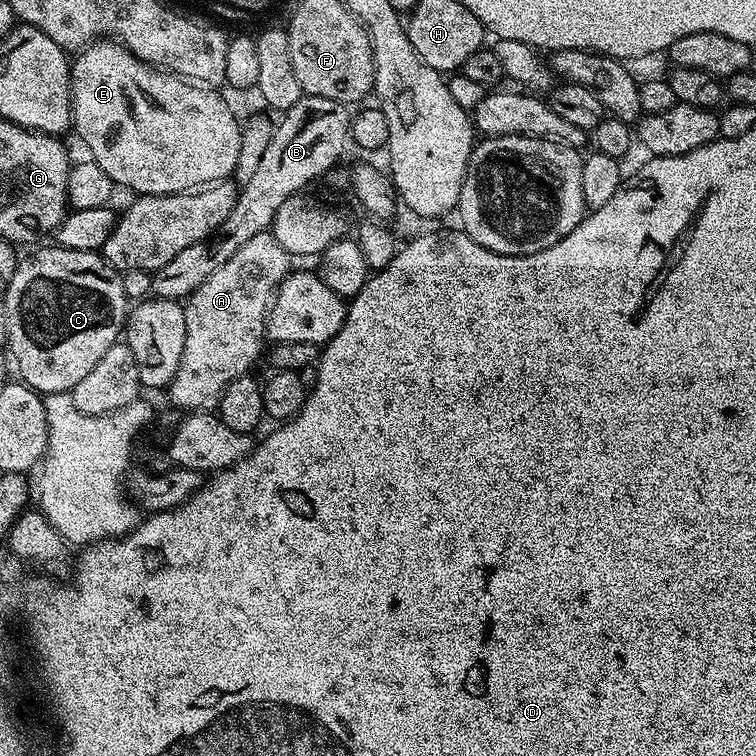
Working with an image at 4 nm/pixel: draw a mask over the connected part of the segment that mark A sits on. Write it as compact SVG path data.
M271 231L262 234L254 234L254 238L250 238L250 242L246 242L246 246L242 246L238 250L238 254L234 254L234 258L230 258L230 262L226 262L226 266L218 266L218 270L214 270L214 274L210 274L210 278L206 278L206 282L202 282L202 286L198 286L198 290L194 290L192 295L187 297L184 304L184 313L186 314L186 346L182 350L182 362L178 362L178 370L174 374L174 378L168 383L166 395L168 400L176 408L185 408L185 413L199 414L209 410L216 410L220 407L220 399L226 390L226 386L230 386L230 382L234 382L234 378L239 376L247 376L253 371L252 367L256 364L256 359L260 356L260 347L266 344L266 321L268 318L268 309L272 306L272 298L276 295L279 288L290 271L290 255L277 242Z

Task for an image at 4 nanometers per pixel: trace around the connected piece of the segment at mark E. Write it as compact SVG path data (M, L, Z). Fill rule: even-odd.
M101 38L88 45L87 48L77 51L71 61L72 69L72 128L80 135L82 143L88 147L87 155L106 174L110 174L113 185L129 188L132 194L142 196L172 196L175 192L190 192L197 186L211 186L217 182L224 182L235 173L238 162L238 150L240 149L241 121L236 121L232 108L219 96L219 91L208 86L201 86L195 82L189 82L181 77L173 76L159 68L139 60L129 48L111 39Z

